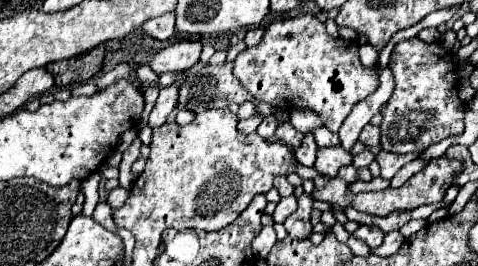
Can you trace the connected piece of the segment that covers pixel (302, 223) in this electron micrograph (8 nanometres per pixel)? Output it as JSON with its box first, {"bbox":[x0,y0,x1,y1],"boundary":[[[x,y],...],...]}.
{"bbox":[284,193,312,239],"boundary":[[[302,193],[298,197],[298,209],[284,221],[288,237],[292,237],[292,239],[306,239],[312,233],[310,211],[312,211],[312,197]]]}

